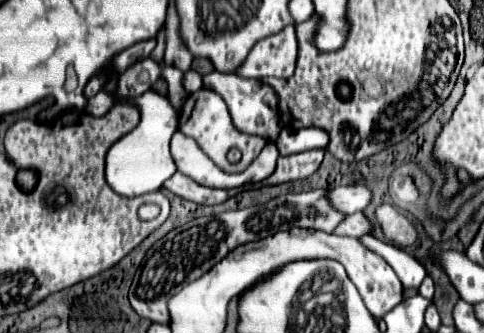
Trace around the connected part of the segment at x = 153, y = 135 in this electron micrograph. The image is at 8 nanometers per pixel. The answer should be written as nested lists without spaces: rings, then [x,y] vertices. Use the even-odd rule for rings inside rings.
[[[155,90],[145,92],[145,98],[121,98],[119,102],[135,102],[135,106],[141,110],[141,120],[137,130],[131,130],[109,148],[105,164],[107,184],[121,196],[141,196],[155,192],[177,170],[169,154],[169,140],[177,130],[177,112],[171,108],[167,96]]]

